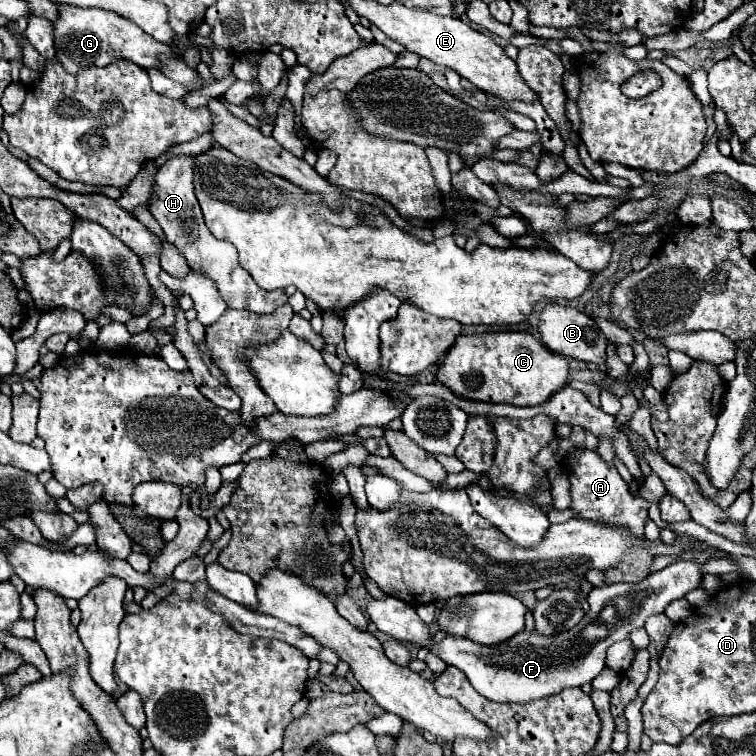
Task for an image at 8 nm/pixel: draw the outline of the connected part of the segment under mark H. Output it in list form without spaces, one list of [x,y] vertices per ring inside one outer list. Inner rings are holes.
[[[188,155],[172,157],[158,169],[158,173],[154,177],[154,187],[152,187],[148,207],[150,207],[152,217],[160,223],[160,227],[166,235],[166,241],[172,243],[184,255],[184,259],[188,261],[192,271],[198,271],[216,283],[220,297],[224,299],[224,303],[230,309],[248,309],[252,313],[266,315],[266,313],[272,313],[274,309],[278,309],[280,305],[288,303],[288,295],[282,289],[266,291],[266,289],[260,289],[258,285],[254,285],[254,279],[238,263],[236,247],[230,241],[216,239],[208,231],[202,211],[200,211],[200,205],[196,203],[196,197],[194,197],[192,157],[188,157]]]

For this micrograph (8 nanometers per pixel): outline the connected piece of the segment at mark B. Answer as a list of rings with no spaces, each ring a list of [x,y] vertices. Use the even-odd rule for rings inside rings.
[[[546,305],[546,309],[540,315],[540,335],[542,341],[548,349],[552,349],[554,353],[560,353],[564,357],[572,357],[584,363],[604,363],[606,361],[606,337],[602,337],[600,327],[596,325],[594,319],[590,319],[584,313],[578,313],[572,307],[564,307],[564,305]]]

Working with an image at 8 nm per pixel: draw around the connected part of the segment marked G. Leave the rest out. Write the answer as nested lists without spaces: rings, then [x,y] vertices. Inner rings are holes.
[[[58,5],[58,19],[52,23],[54,27],[54,47],[56,59],[68,73],[78,73],[90,65],[106,67],[116,59],[132,61],[144,69],[158,69],[158,53],[172,53],[170,45],[154,41],[148,33],[142,33],[138,25],[118,17],[116,13],[104,9],[80,9],[70,5]]]

